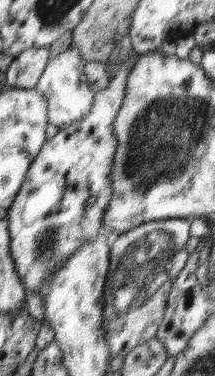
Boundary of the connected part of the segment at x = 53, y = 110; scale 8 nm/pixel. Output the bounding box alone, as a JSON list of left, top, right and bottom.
[34,45,96,128]

